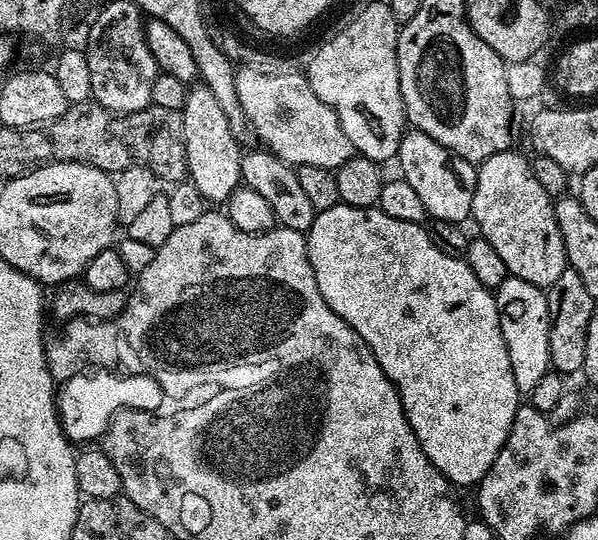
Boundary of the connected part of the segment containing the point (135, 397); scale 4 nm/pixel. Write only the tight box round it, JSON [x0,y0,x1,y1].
[57,369,164,443]

